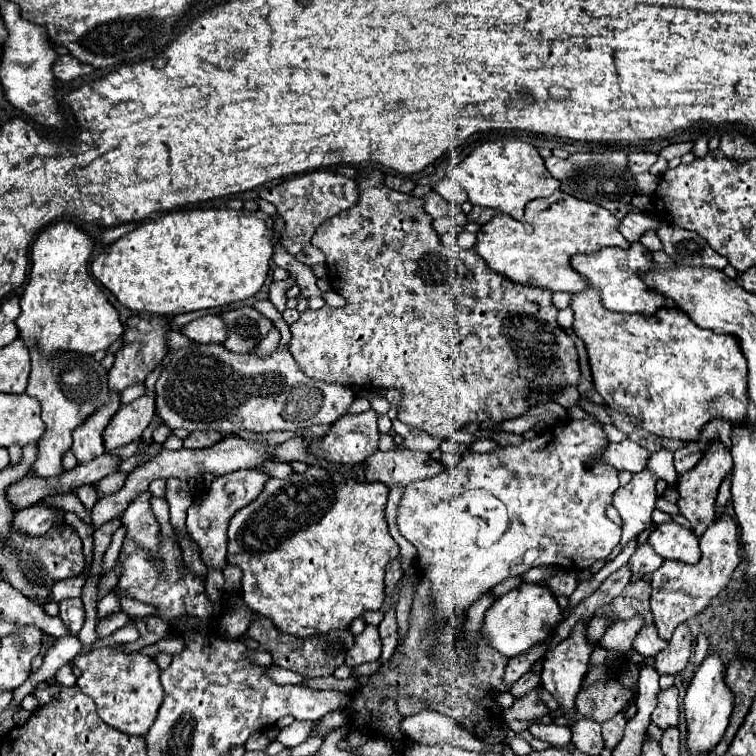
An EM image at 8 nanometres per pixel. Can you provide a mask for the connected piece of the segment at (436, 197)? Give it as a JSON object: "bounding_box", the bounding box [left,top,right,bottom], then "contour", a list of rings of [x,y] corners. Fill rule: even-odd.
{"bounding_box":[425,193,447,219],"contour":[[[429,193],[425,195],[425,211],[433,217],[433,219],[439,219],[439,217],[445,217],[447,215],[447,201],[439,195],[439,193]]]}

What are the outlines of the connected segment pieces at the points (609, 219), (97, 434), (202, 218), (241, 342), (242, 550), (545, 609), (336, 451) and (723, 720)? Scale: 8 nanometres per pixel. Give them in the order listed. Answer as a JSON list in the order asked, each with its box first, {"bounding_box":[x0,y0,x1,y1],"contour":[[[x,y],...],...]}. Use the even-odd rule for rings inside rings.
[{"bounding_box":[475,191,629,293],"contour":[[[555,191],[551,197],[527,203],[523,221],[497,213],[477,233],[475,251],[493,271],[515,283],[577,293],[587,287],[587,279],[571,267],[571,257],[577,253],[593,253],[603,247],[629,247],[627,239],[619,233],[619,219],[605,207]]]},{"bounding_box":[71,391,121,463],"contour":[[[111,391],[111,403],[107,407],[99,407],[99,411],[95,411],[95,415],[87,419],[87,423],[81,423],[81,427],[73,431],[71,451],[75,453],[79,463],[95,459],[97,453],[105,453],[103,431],[109,425],[111,417],[119,411],[119,407],[121,407],[121,395],[119,391]]]},{"bounding_box":[91,209,273,315],"contour":[[[179,209],[165,213],[157,221],[145,221],[119,241],[109,245],[109,251],[95,257],[91,271],[121,305],[137,313],[179,315],[199,309],[213,309],[253,297],[267,279],[269,259],[273,255],[273,219],[263,211],[233,211],[233,209]]]},{"bounding_box":[221,307,273,353],"contour":[[[253,307],[233,309],[221,315],[227,323],[227,341],[225,349],[233,353],[249,353],[253,351],[271,331],[273,323],[263,317]]]},{"bounding_box":[227,465,399,637],"contour":[[[311,465],[305,473],[293,473],[287,479],[269,479],[265,483],[265,489],[261,495],[249,503],[247,507],[239,509],[235,517],[229,523],[229,549],[227,549],[227,561],[231,565],[239,565],[243,569],[243,599],[245,603],[259,615],[269,617],[283,633],[291,633],[295,637],[311,637],[315,633],[329,633],[331,629],[345,629],[351,625],[353,619],[363,617],[365,611],[377,611],[383,605],[385,599],[385,567],[389,561],[393,561],[399,555],[399,545],[389,535],[387,523],[385,523],[385,503],[387,503],[389,489],[383,483],[361,483],[357,479],[347,479],[339,471],[329,471],[317,465]]]},{"bounding_box":[481,583,561,657],"contour":[[[521,583],[517,589],[495,599],[495,603],[485,613],[485,623],[481,631],[499,653],[503,653],[505,657],[515,657],[527,651],[529,647],[543,643],[553,631],[553,627],[559,623],[559,617],[561,617],[561,607],[557,605],[549,589],[541,585]]]},{"bounding_box":[307,409,377,465],"contour":[[[369,409],[337,419],[320,442],[307,445],[307,451],[335,465],[359,465],[377,449],[377,441],[377,413]]]},{"bounding_box":[683,653,733,755],"contour":[[[709,653],[705,661],[697,667],[687,695],[683,699],[685,707],[685,719],[687,719],[687,747],[691,755],[701,755],[713,749],[719,739],[725,735],[725,729],[729,725],[729,717],[733,711],[733,691],[725,683],[725,669],[719,655]]]}]

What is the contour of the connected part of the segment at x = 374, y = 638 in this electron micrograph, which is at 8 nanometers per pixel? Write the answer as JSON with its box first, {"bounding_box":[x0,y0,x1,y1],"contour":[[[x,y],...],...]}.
{"bounding_box":[345,625,381,669],"contour":[[[367,625],[367,629],[355,637],[355,645],[347,653],[345,663],[353,669],[361,663],[369,663],[369,661],[379,659],[379,655],[381,655],[381,639],[379,639],[377,627]]]}

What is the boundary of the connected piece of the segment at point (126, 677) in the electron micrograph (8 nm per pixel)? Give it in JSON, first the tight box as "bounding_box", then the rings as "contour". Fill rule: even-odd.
{"bounding_box":[73,647,163,735],"contour":[[[103,647],[89,651],[87,655],[77,655],[73,665],[81,669],[77,687],[95,701],[99,717],[107,725],[129,735],[147,735],[163,701],[159,667],[153,657],[141,653],[115,653],[115,647]]]}

